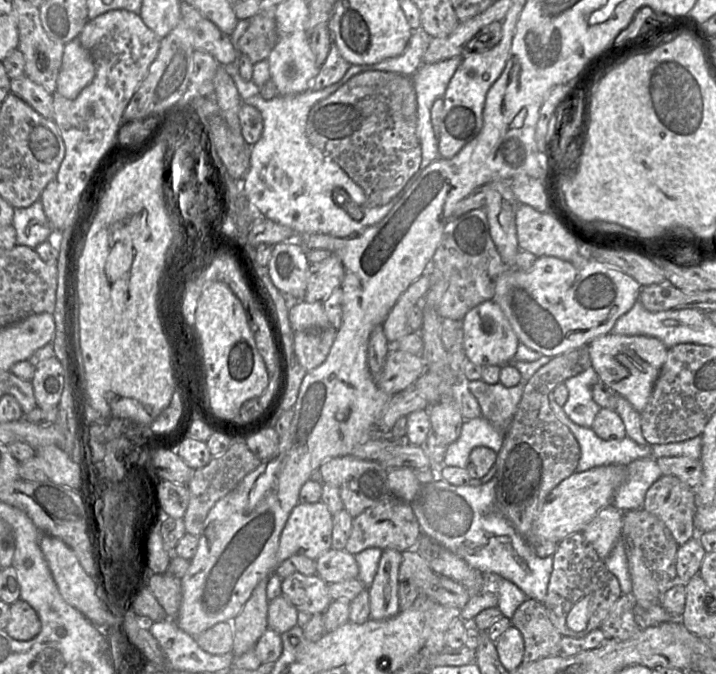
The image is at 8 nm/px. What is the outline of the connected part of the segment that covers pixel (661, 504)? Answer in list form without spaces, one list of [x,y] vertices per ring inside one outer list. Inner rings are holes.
[[[673,475],[661,476],[651,485],[642,508],[663,521],[678,546],[698,534],[694,526],[695,489]]]

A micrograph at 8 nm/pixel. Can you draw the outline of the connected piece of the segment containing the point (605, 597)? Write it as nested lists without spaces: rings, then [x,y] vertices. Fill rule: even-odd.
[[[581,532],[570,534],[557,544],[543,605],[552,624],[562,636],[580,639],[600,628],[621,595],[618,579],[607,569],[603,560],[599,558],[591,543]],[[586,595],[591,596],[587,625],[582,631],[575,632],[568,627],[567,617],[573,606]]]

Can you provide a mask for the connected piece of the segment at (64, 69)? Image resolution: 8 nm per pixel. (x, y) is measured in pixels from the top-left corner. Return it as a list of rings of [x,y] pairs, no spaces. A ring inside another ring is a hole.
[[[79,39],[66,43],[57,77],[56,91],[67,99],[74,99],[90,84],[94,76],[93,59]]]

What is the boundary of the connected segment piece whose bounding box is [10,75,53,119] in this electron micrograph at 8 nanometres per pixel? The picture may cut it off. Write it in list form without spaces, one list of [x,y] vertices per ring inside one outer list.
[[[26,75],[10,80],[10,92],[30,105],[47,119],[53,117],[53,97],[42,86]]]

